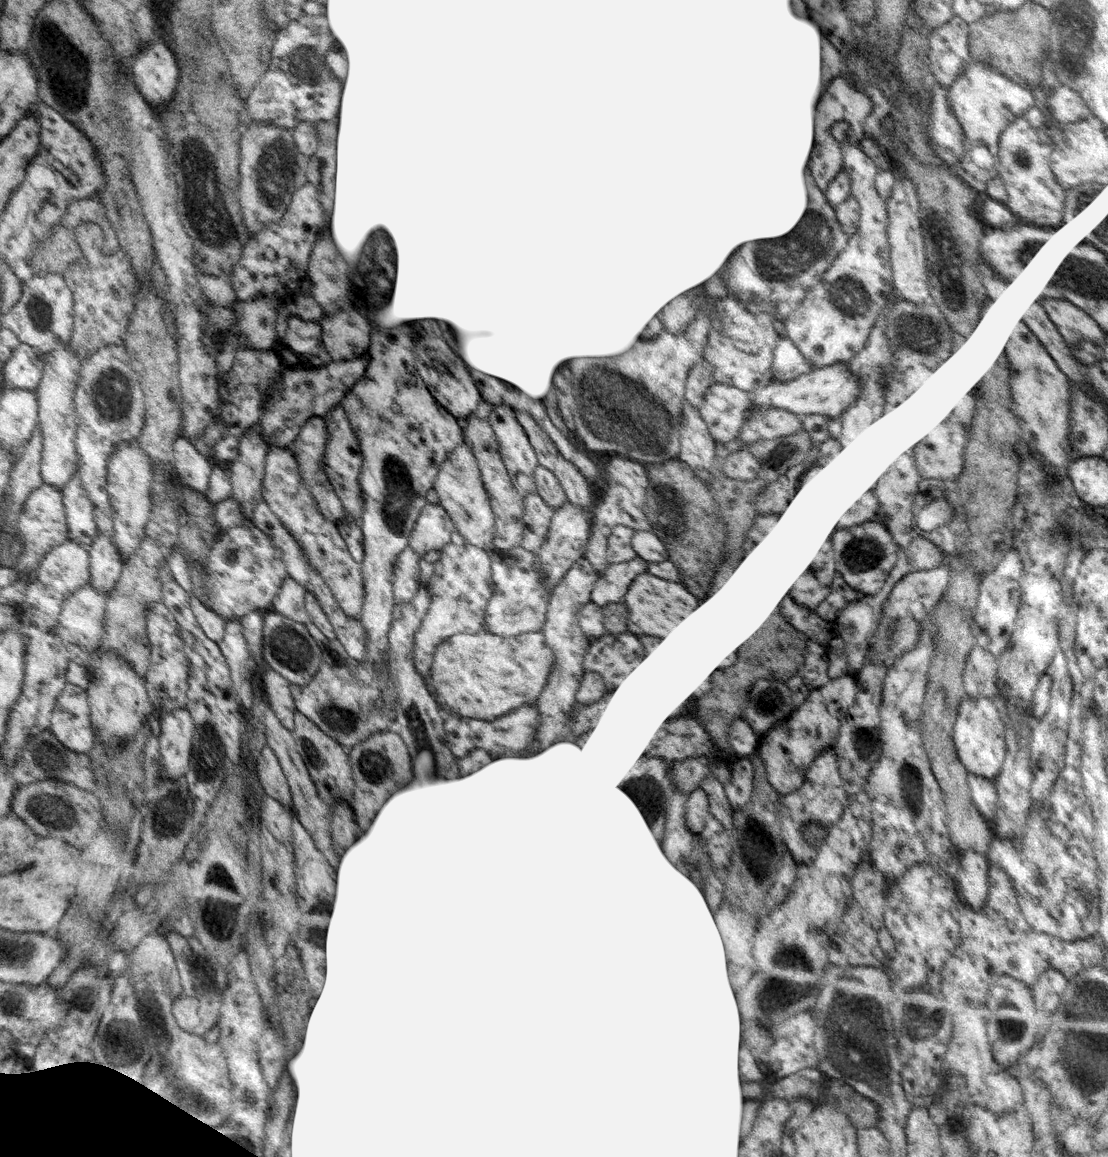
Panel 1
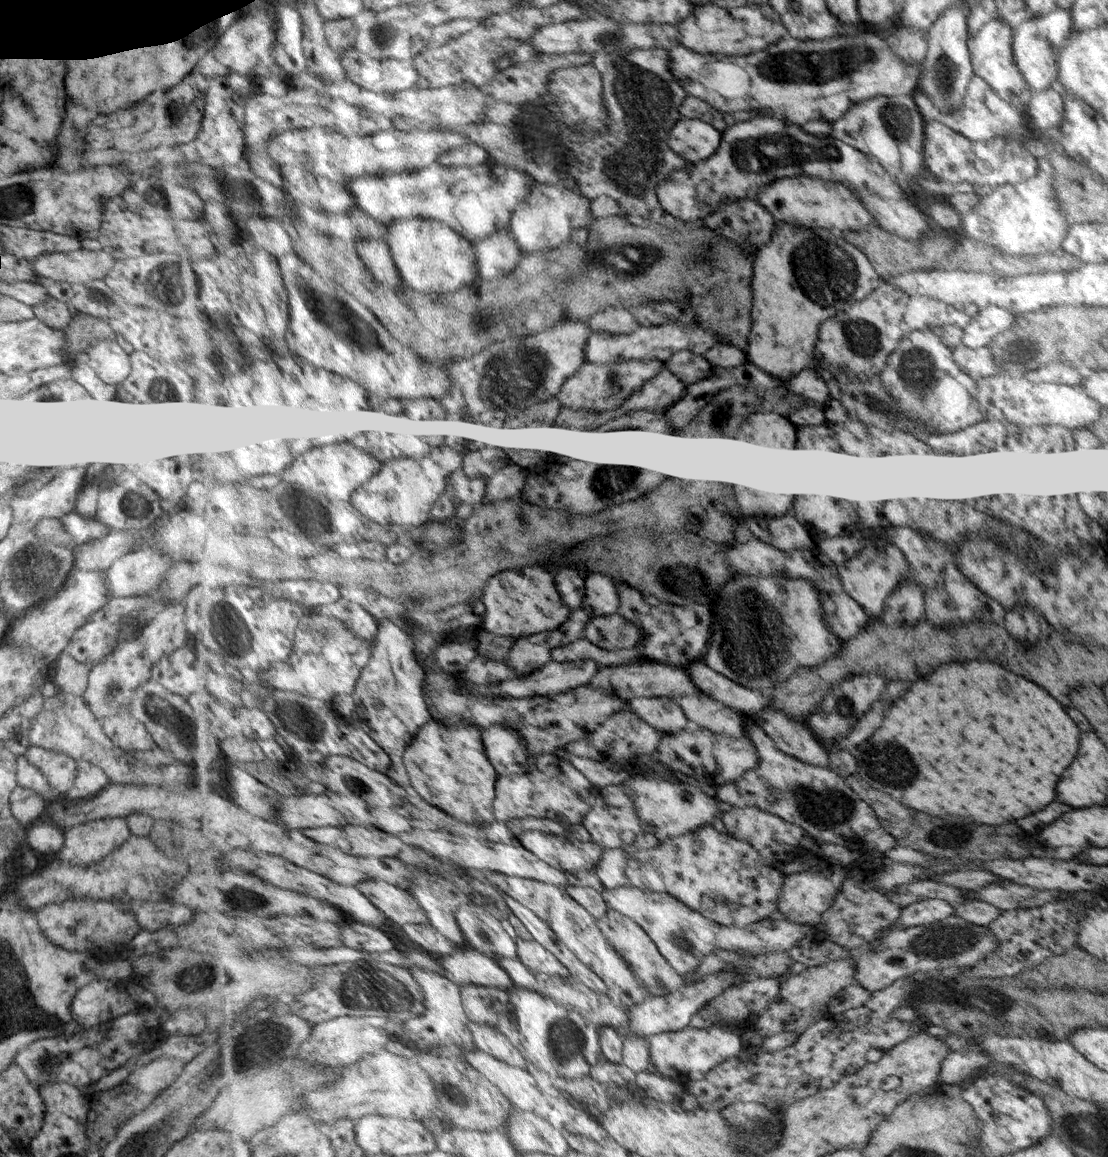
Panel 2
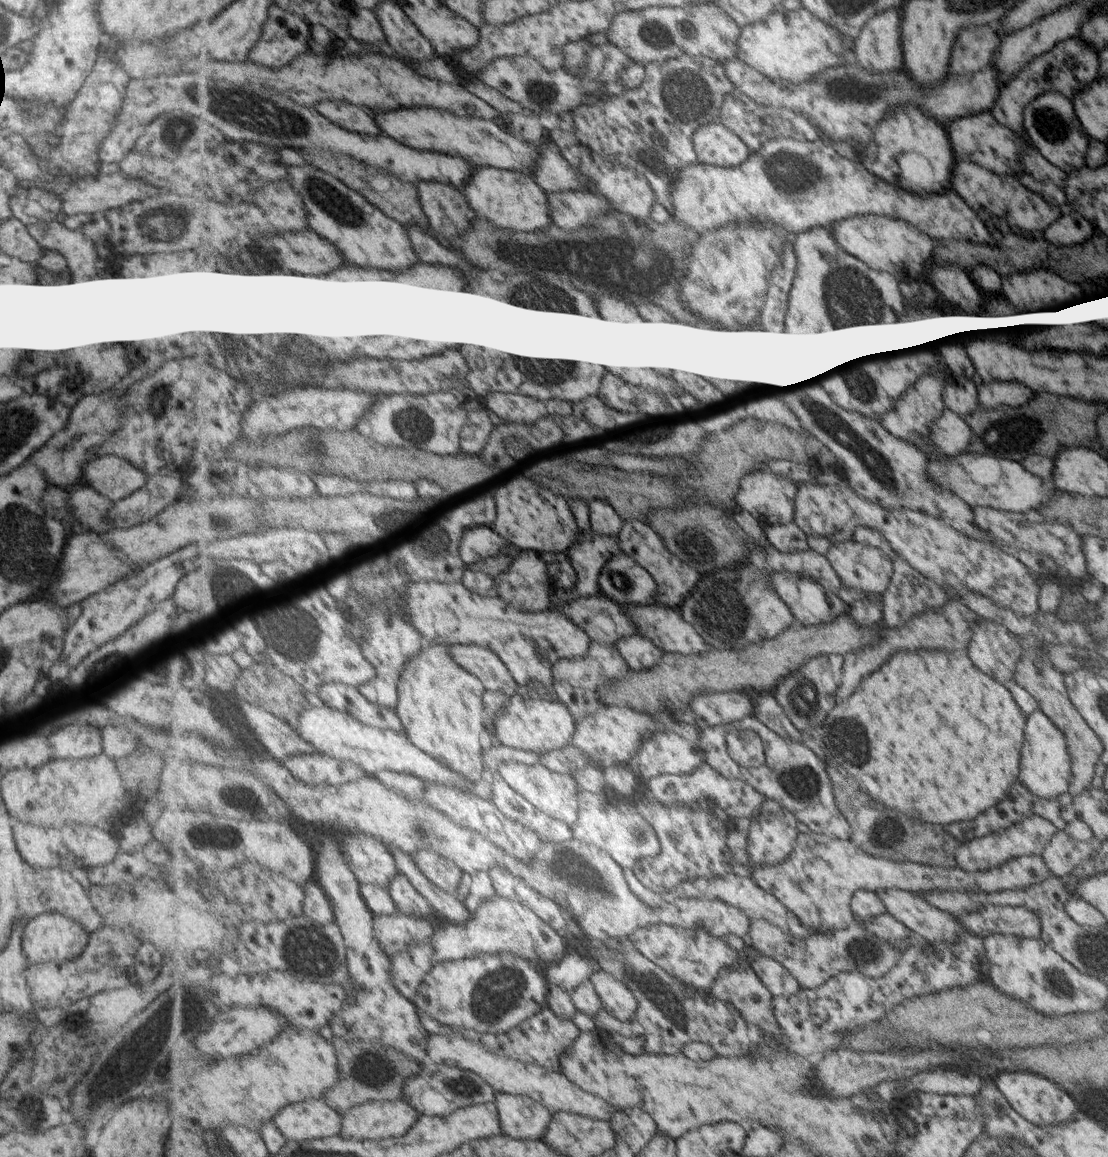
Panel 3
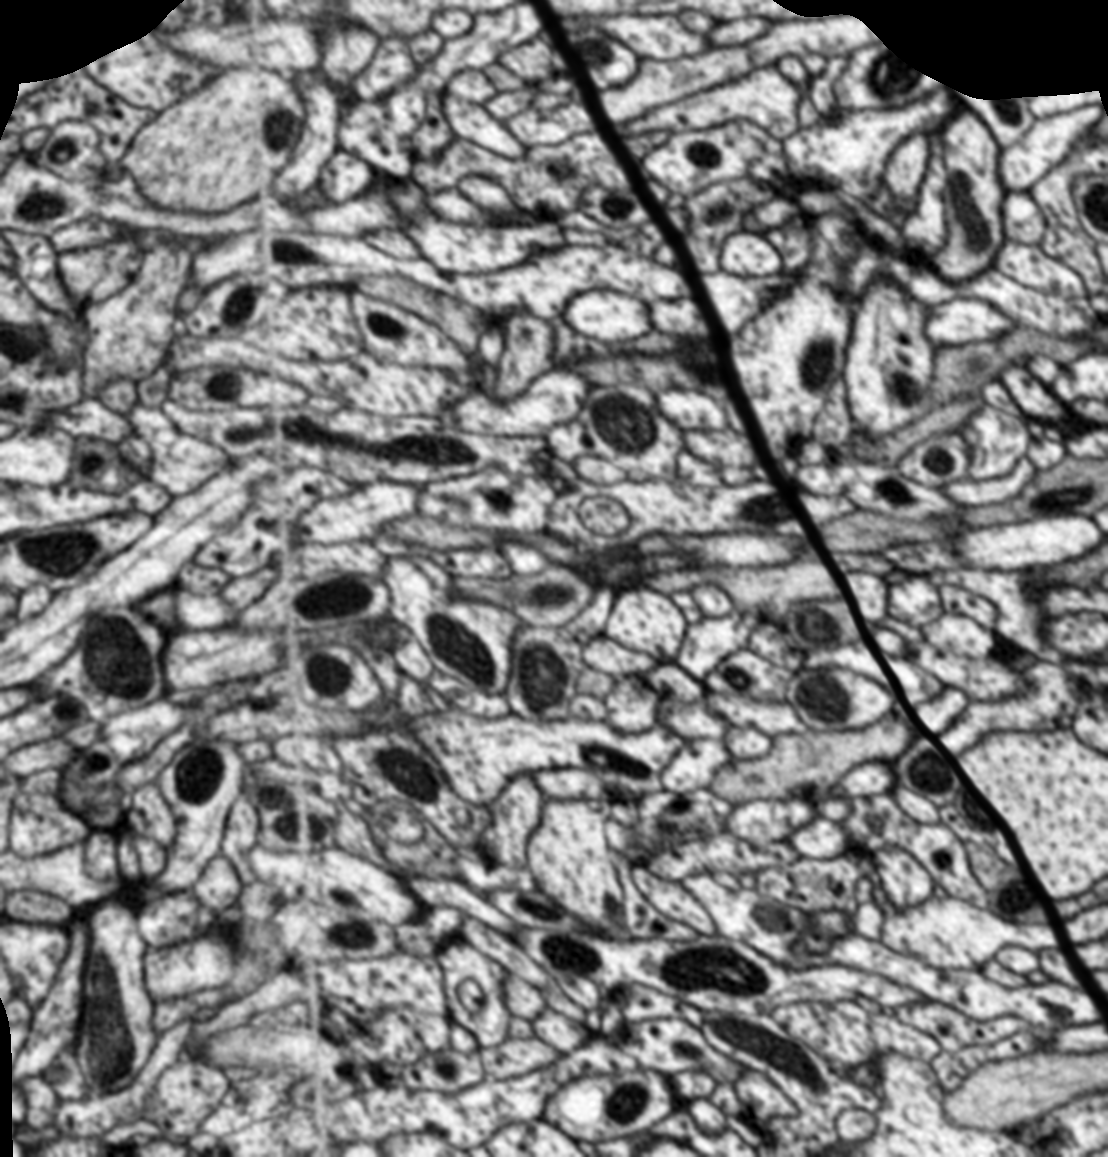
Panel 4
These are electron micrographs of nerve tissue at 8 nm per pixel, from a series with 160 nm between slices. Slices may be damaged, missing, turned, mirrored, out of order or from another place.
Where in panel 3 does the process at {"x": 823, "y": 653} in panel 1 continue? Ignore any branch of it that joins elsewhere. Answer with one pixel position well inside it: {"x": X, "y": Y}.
{"x": 474, "y": 436}

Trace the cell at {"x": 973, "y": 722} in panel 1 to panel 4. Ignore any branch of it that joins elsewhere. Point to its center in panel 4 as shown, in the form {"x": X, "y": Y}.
{"x": 610, "y": 316}

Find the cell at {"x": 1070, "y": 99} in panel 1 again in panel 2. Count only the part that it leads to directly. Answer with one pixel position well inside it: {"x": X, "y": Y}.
{"x": 1046, "y": 107}

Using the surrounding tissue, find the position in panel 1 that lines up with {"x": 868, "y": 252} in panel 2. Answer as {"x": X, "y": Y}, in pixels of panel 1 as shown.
{"x": 944, "y": 289}

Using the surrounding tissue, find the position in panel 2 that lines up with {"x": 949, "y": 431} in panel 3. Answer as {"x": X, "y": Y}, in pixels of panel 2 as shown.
{"x": 950, "y": 359}

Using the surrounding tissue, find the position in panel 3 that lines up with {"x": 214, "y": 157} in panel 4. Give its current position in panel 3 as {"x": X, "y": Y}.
{"x": 160, "y": 0}

